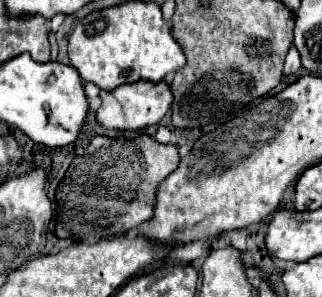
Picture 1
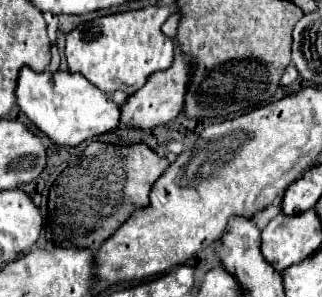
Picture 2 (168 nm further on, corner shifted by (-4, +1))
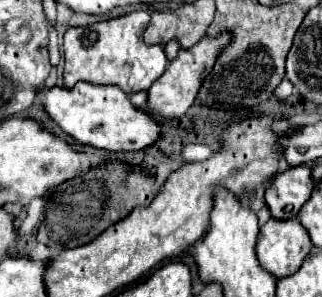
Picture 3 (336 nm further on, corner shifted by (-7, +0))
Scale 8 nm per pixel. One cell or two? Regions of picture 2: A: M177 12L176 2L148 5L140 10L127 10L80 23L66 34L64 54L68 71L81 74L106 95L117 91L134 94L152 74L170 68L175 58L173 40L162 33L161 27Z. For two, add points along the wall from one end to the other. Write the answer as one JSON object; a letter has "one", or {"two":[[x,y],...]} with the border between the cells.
{"A":"one"}

